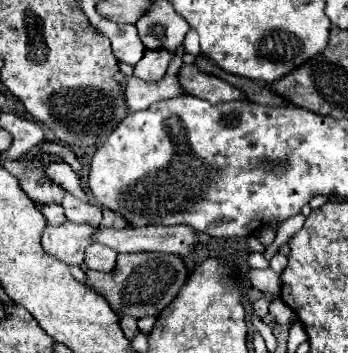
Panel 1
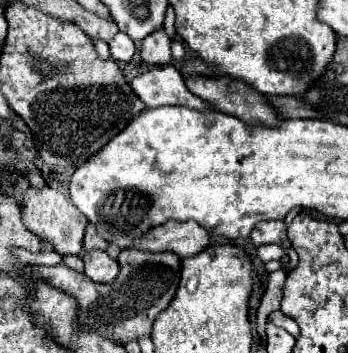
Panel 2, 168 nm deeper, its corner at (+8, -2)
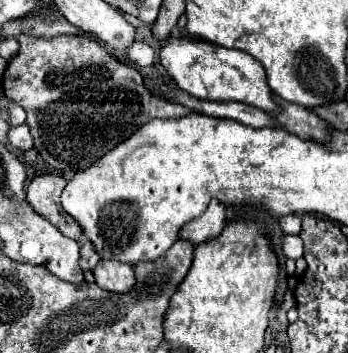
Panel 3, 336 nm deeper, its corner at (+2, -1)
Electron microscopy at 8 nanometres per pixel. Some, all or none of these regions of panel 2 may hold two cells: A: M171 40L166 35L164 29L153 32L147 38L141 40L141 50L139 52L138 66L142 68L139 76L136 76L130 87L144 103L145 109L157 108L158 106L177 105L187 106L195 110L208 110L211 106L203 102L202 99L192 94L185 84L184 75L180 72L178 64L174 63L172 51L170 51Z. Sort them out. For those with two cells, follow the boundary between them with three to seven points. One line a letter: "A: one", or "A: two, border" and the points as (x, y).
A: two, border (173, 63), (169, 62), (142, 69)

